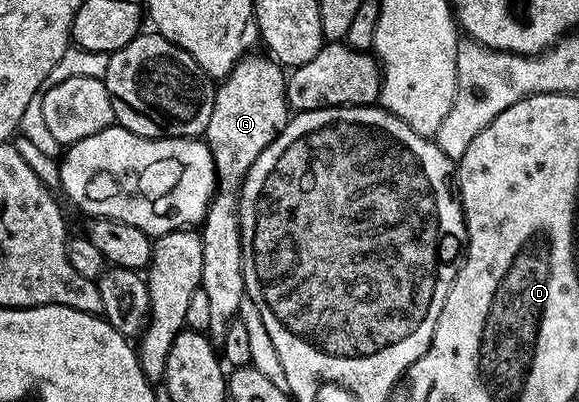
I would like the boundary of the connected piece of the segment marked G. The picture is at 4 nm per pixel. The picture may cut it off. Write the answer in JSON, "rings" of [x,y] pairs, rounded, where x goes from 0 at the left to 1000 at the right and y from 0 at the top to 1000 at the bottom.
{"rings":[[[430,132],[411,149],[401,179],[375,214],[370,281],[363,281],[356,328],[356,353],[373,413],[375,468],[344,577],[349,600],[345,721],[356,729],[363,766],[358,831],[373,848],[385,846],[401,796],[413,786],[415,761],[425,741],[415,587],[415,465],[432,410],[446,400],[446,381],[453,381],[453,371],[480,341],[501,294],[492,169],[461,134],[442,134]]]}

